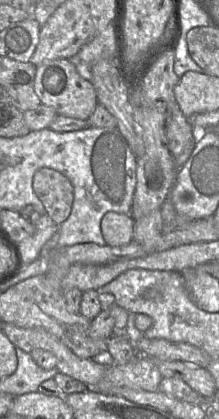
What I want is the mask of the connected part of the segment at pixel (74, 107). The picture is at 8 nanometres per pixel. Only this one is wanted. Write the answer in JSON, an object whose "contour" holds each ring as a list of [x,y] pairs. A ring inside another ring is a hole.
{"contour":[[[69,59],[46,60],[36,66],[34,90],[42,104],[52,107],[57,114],[77,119],[88,120],[99,104],[92,82],[84,79]]]}

